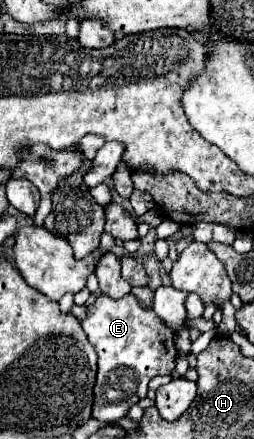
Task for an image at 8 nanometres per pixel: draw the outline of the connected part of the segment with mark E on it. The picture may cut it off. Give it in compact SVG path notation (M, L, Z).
M132 294L112 300L98 296L88 316L82 320L90 344L98 354L98 380L94 386L92 418L98 422L116 422L124 418L130 406L146 398L148 382L154 376L166 376L174 370L176 346L174 332L152 310L140 308Z

